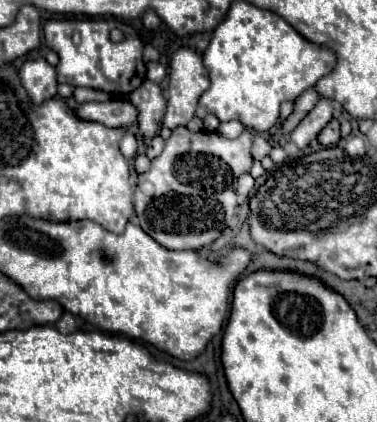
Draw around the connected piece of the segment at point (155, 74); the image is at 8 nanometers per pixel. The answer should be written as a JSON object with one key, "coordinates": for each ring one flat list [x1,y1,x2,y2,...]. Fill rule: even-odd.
{"coordinates":[[148,62,146,68,148,68,146,78,152,80,152,82,160,82,160,80,166,76,166,68,164,68,160,62]]}

